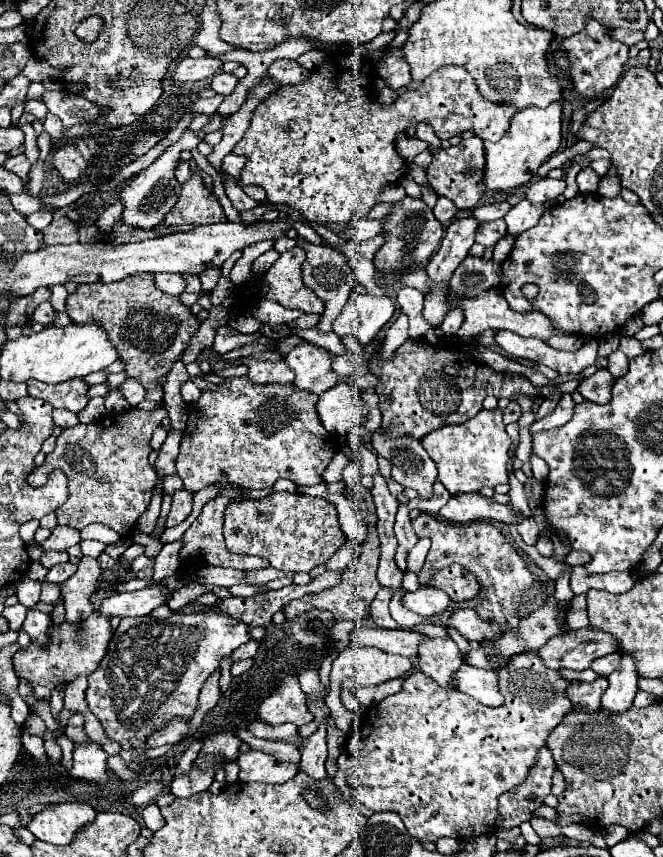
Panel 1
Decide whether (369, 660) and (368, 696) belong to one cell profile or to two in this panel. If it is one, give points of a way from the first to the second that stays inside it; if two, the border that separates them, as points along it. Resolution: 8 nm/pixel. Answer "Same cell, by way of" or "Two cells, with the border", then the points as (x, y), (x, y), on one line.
Two cells, with the border (345, 680), (353, 679), (354, 683), (358, 683), (363, 687), (368, 687), (378, 685), (393, 679), (403, 679)

